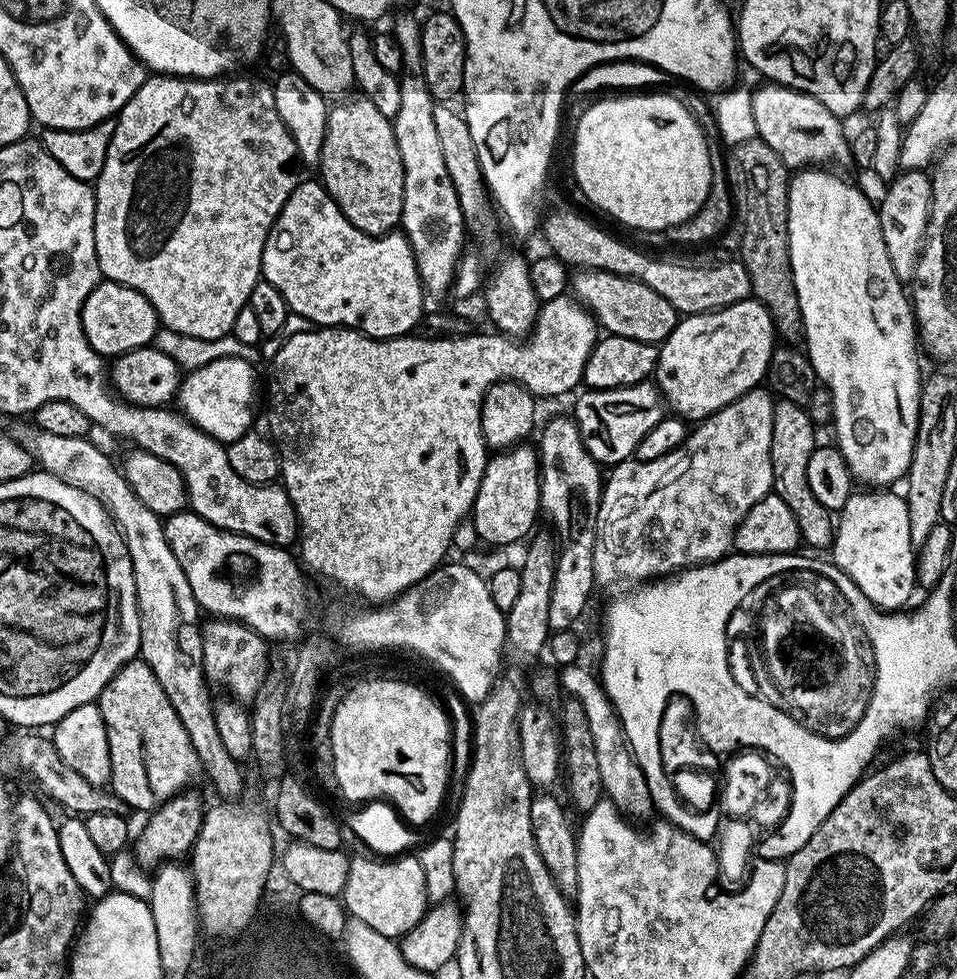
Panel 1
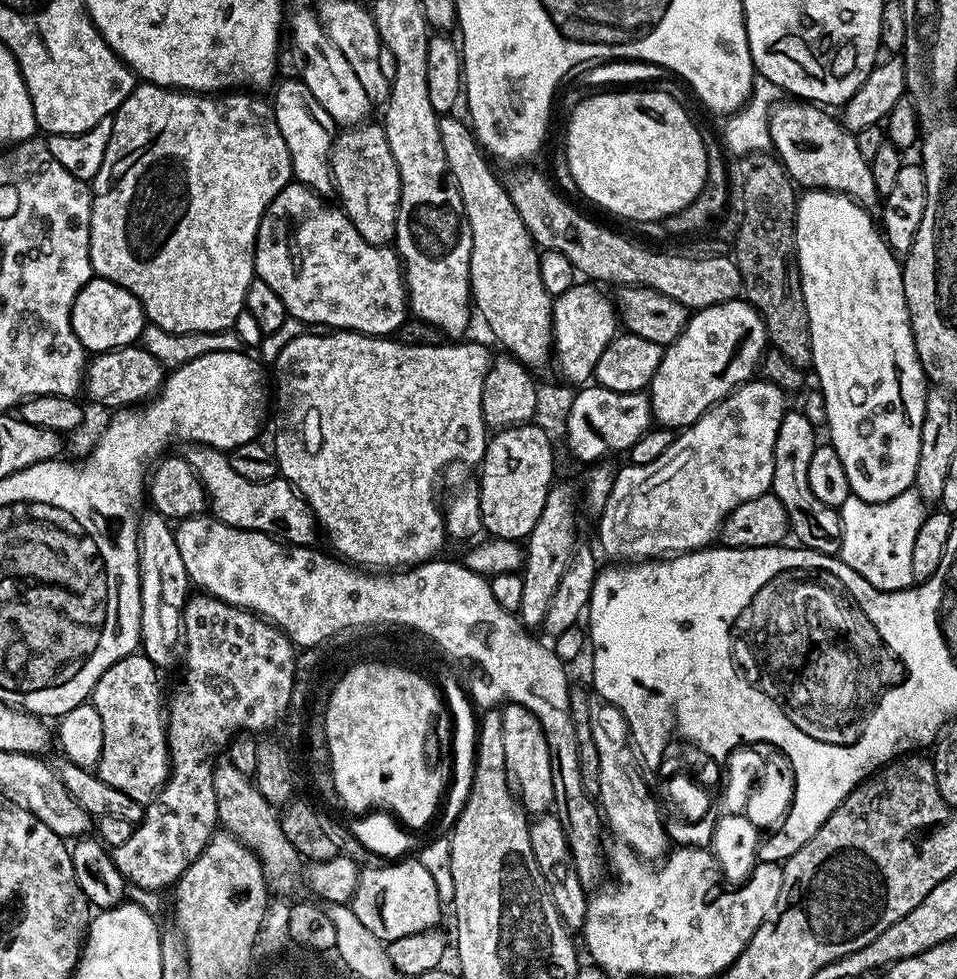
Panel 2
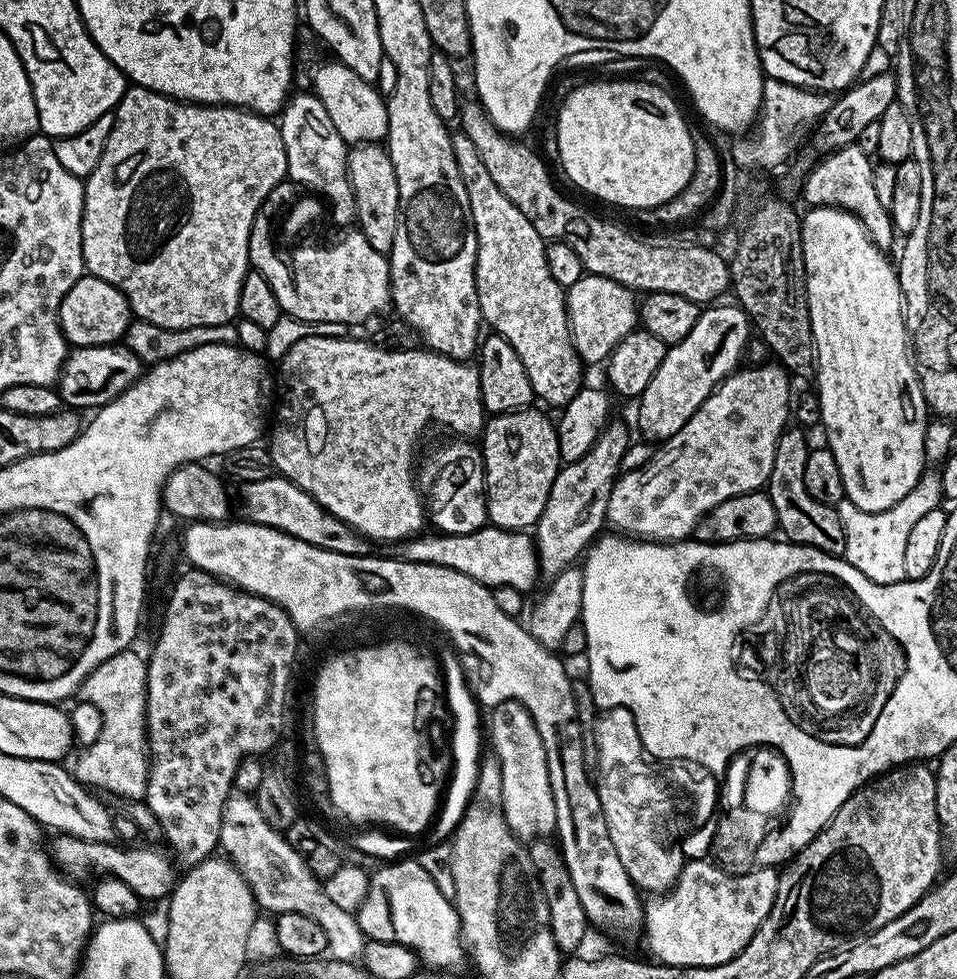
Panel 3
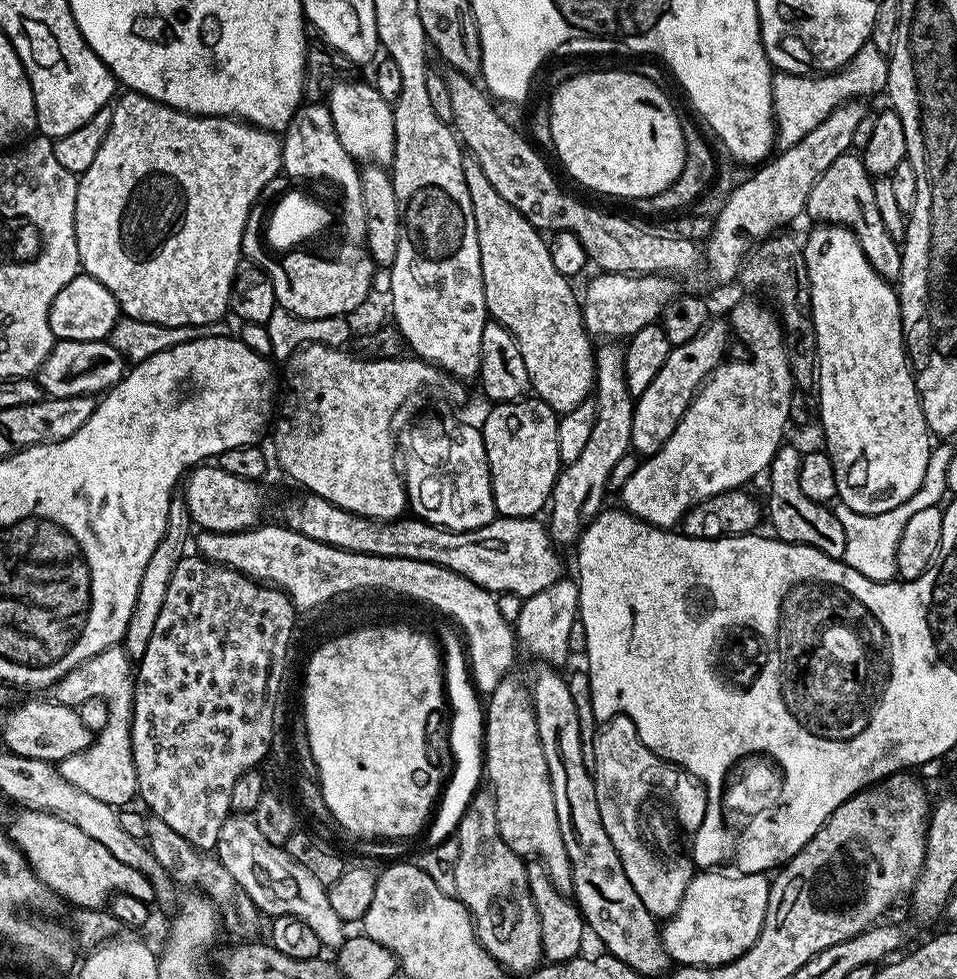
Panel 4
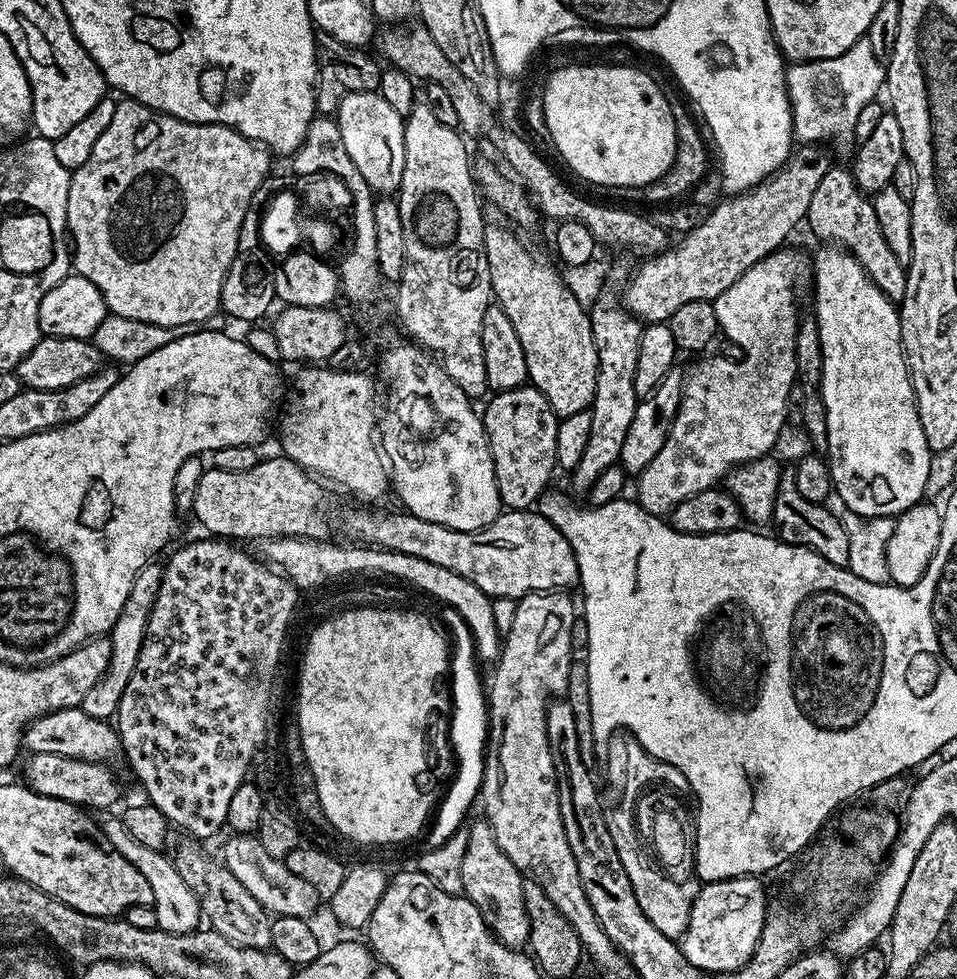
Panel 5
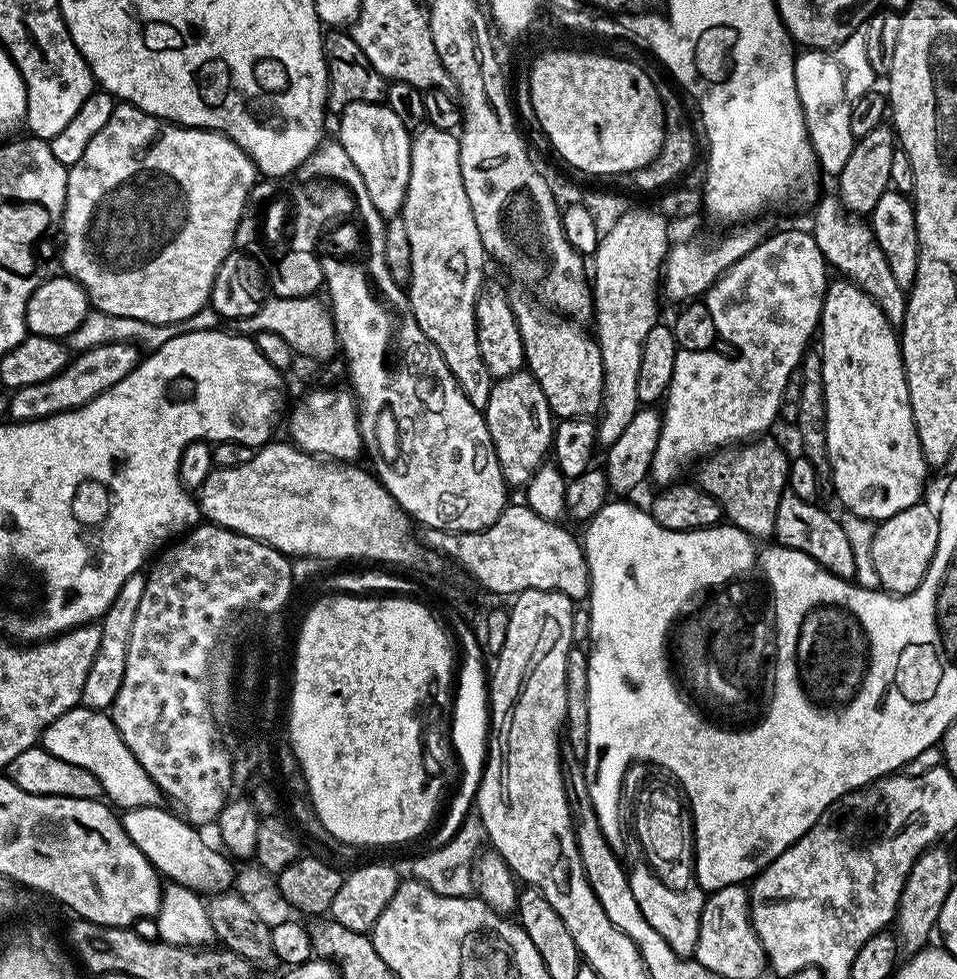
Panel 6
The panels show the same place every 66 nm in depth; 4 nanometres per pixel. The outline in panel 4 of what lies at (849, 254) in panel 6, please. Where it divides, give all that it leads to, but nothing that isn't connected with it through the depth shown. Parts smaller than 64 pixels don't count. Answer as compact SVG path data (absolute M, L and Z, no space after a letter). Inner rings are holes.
M845 154L814 182L814 190L810 190L810 198L804 207L805 213L813 216L821 225L836 224L840 228L850 230L862 246L862 254L866 254L866 262L874 266L874 270L884 280L899 281L902 274L902 248L894 238L890 238L890 230L886 230L882 222L882 214L874 199L874 180L868 175L863 159L856 154Z

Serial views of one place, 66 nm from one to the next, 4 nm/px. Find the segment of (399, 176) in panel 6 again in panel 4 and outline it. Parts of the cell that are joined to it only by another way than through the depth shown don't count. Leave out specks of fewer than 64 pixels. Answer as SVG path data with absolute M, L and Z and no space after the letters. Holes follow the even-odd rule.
M344 80L334 85L328 92L326 107L332 112L334 130L338 130L338 142L346 146L346 154L368 166L391 165L394 158L392 104L384 101L371 83L359 84L356 80Z

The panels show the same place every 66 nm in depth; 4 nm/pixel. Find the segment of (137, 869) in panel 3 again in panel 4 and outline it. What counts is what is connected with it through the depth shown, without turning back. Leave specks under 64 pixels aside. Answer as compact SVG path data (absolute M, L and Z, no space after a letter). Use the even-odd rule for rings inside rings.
M20 810L6 831L8 839L26 857L36 877L54 894L58 893L59 899L61 896L69 900L76 908L103 909L113 896L122 894L148 903L155 899L148 876L126 865L126 862L118 861L106 846L102 846L102 842L94 842L94 838L74 826L74 822L66 822L66 818L53 812Z

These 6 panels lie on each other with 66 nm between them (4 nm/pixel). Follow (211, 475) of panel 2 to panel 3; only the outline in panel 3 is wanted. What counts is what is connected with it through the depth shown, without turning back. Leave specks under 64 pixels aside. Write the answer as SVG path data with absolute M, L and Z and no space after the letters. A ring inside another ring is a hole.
M273 474L262 482L250 482L239 489L244 499L244 512L249 521L262 526L270 526L279 532L290 534L294 538L302 538L302 542L310 542L322 550L334 550L338 554L366 556L370 552L369 541L355 532L349 524L334 518L306 490L302 490L292 480Z

